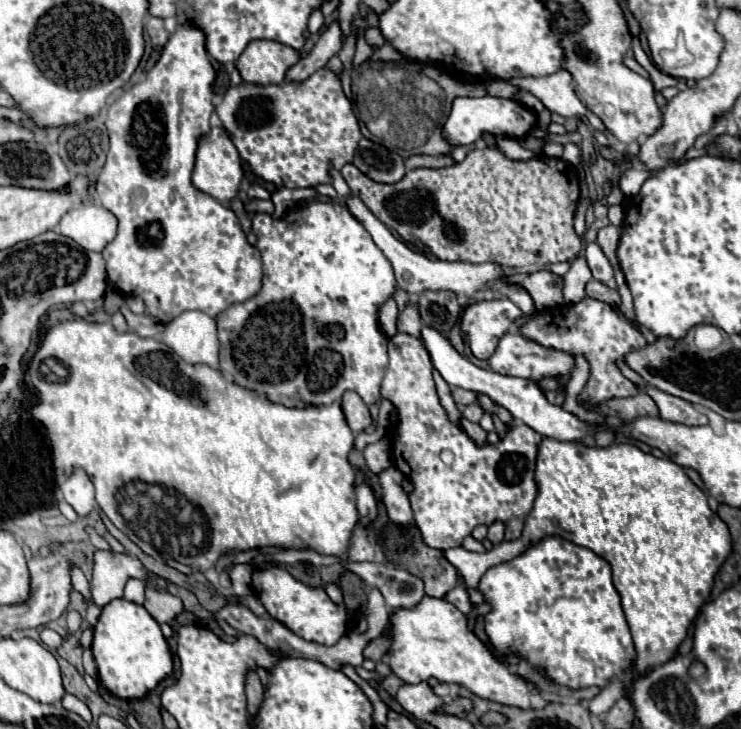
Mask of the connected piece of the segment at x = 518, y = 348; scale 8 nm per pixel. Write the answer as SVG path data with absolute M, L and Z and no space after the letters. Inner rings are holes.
M509 331L499 339L499 345L489 359L489 365L493 371L497 371L501 375L523 377L533 383L539 383L547 377L555 377L555 379L559 379L561 385L567 385L573 375L573 369L575 369L575 359L571 359L571 355L567 355L563 351L555 351L555 349L535 343L533 339L527 339L521 331Z

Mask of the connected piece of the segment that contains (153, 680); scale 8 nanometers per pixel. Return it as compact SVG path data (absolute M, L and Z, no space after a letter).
M113 599L105 605L93 627L91 649L101 685L121 699L141 699L173 671L173 659L159 623L141 605L125 599Z

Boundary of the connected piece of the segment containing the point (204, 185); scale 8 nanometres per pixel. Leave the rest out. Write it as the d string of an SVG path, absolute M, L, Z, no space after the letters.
M213 127L209 131L209 135L203 135L199 139L199 147L197 147L197 159L195 159L195 169L193 169L193 185L211 195L213 199L217 199L219 203L227 203L231 201L241 185L243 179L243 171L241 171L241 157L231 141L231 137L227 135L227 131L223 127Z

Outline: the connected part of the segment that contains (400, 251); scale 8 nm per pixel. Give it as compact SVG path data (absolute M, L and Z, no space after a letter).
M349 195L349 197L345 199L345 205L347 205L349 213L367 229L367 233L373 237L375 245L383 251L383 255L391 261L399 289L403 289L403 291L407 291L407 293L411 293L411 295L417 295L417 293L423 293L423 291L441 291L441 289L447 289L447 291L453 291L453 293L469 293L469 295L473 295L473 293L477 293L477 291L493 289L493 291L499 291L499 293L507 295L523 313L529 313L529 311L535 309L531 297L529 297L523 289L503 283L505 269L501 269L499 265L493 265L493 263L467 265L467 263L459 263L459 261L449 263L449 261L441 261L441 259L429 259L429 257L421 255L421 253L411 251L403 241L399 241L399 239L365 207L365 203L363 203L359 197Z

